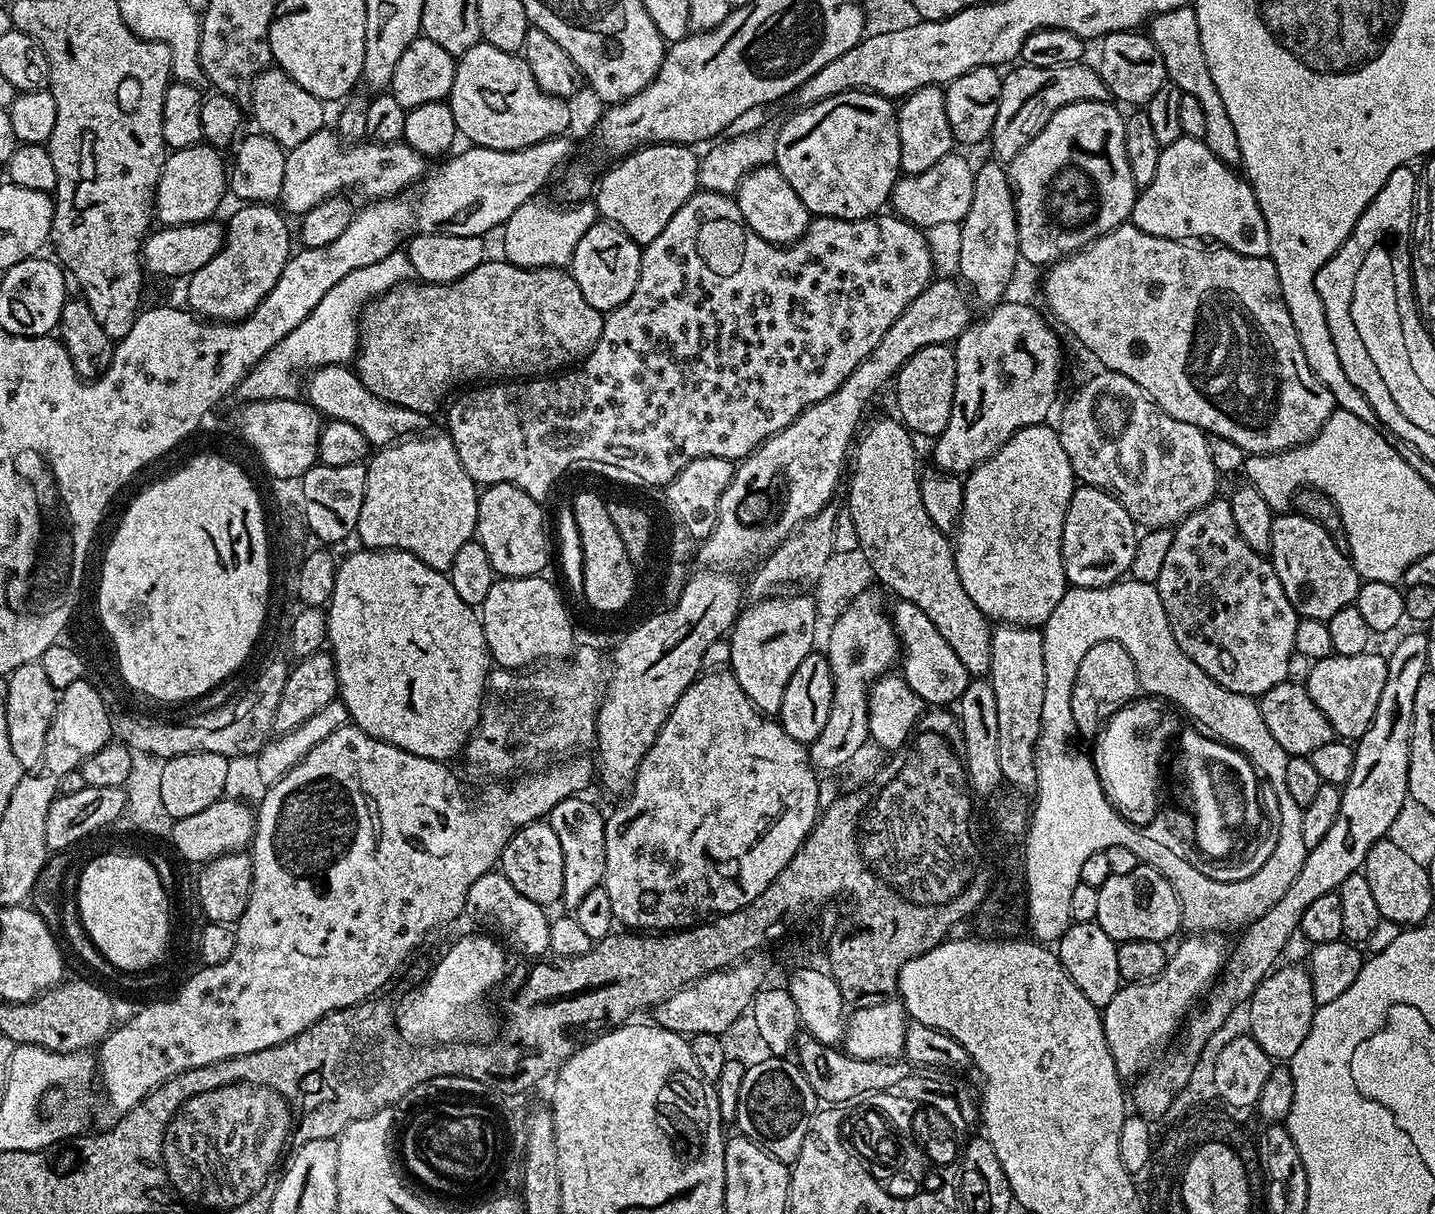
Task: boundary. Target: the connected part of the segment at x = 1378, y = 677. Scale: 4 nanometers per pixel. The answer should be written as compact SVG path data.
M1375 650L1353 656L1335 654L1315 661L1306 679L1308 696L1326 714L1333 733L1345 742L1355 742L1370 726L1374 710L1378 710L1378 698L1382 698L1382 686L1386 686L1388 661Z

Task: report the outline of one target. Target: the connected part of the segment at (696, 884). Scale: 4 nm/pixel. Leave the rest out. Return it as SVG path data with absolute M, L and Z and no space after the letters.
M730 670L707 672L697 676L694 683L684 691L682 698L678 698L646 758L642 758L630 791L617 803L621 804L612 813L607 813L604 822L606 870L602 887L606 894L610 894L610 903L614 905L617 921L621 925L624 923L628 930L683 930L693 927L701 918L737 912L742 906L754 902L754 898L758 898L758 894L762 894L762 890L766 890L766 886L770 886L770 882L778 878L790 858L794 858L796 851L804 846L804 840L816 825L822 808L820 784L816 781L818 772L812 767L806 745L790 738L790 734L786 734L784 727L775 719L759 712L750 702L750 698L746 698L742 686L738 686L738 678L734 678Z

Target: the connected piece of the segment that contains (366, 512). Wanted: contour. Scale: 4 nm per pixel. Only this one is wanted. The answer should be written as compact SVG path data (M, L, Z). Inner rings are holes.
M447 431L428 435L393 442L367 461L366 490L355 535L365 549L409 552L426 566L447 573L458 550L475 537L480 498L478 485L466 474Z

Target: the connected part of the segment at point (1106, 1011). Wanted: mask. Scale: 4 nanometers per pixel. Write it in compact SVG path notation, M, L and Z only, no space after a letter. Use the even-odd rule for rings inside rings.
M1188 934L1188 937L1176 949L1174 947L1171 949L1162 974L1158 974L1153 980L1125 983L1102 1009L1106 1042L1110 1046L1110 1054L1114 1058L1114 1066L1118 1070L1121 1081L1131 1081L1145 1067L1144 1059L1159 1044L1166 1043L1172 1035L1175 1037L1181 1031L1182 1025L1189 1013L1193 1011L1194 1005L1216 983L1230 951L1229 945L1224 945L1224 939L1225 937L1220 934Z

